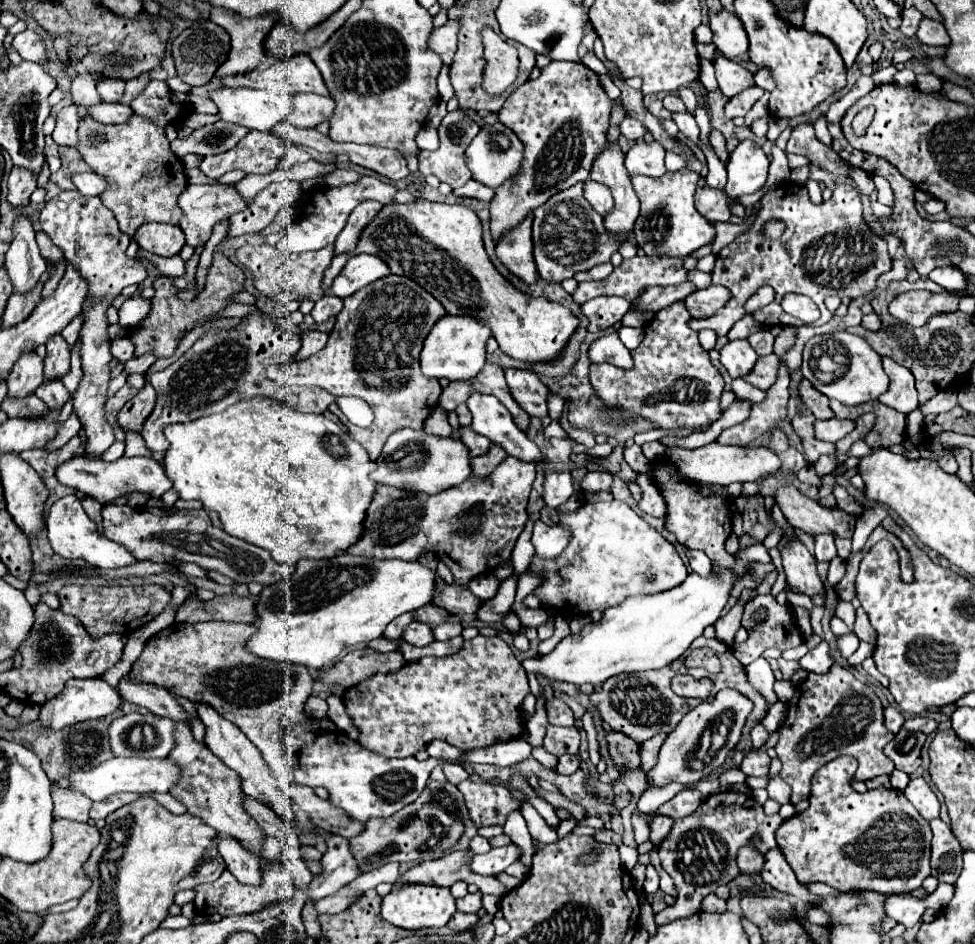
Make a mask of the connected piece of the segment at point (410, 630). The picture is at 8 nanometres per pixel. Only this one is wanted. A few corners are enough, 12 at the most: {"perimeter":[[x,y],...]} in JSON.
{"perimeter":[[412,622],[402,638],[414,646],[426,646],[434,640],[432,628]]}

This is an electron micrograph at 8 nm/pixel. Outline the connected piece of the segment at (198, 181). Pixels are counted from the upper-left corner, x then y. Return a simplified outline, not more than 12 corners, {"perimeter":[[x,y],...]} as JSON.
{"perimeter":[[199,168],[185,170],[189,184],[212,185],[218,180],[204,175]]}

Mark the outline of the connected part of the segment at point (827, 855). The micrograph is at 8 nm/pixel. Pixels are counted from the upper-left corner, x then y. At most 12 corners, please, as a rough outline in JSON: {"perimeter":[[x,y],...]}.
{"perimeter":[[816,772],[776,842],[800,884],[910,894],[930,824],[898,790]]}

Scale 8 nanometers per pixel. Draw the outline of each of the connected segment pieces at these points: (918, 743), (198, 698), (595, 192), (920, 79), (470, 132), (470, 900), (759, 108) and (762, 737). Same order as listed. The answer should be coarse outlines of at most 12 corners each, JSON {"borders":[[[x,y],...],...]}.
{"borders":[[[902,728],[884,748],[894,766],[912,774],[926,734]],[[174,622],[130,672],[208,704],[256,744],[286,796],[348,840],[366,828],[296,784],[280,740],[314,676],[246,650],[254,624]],[[594,180],[584,182],[584,198],[600,216],[612,210],[612,194]],[[916,74],[922,92],[940,92],[942,80],[936,74]],[[448,114],[440,148],[422,150],[420,172],[452,190],[472,178],[464,152],[480,126]],[[466,894],[456,900],[458,912],[478,912],[482,894]],[[766,94],[744,116],[744,126],[750,128],[754,120],[768,116]],[[762,724],[752,728],[754,748],[762,748],[770,738]]]}

